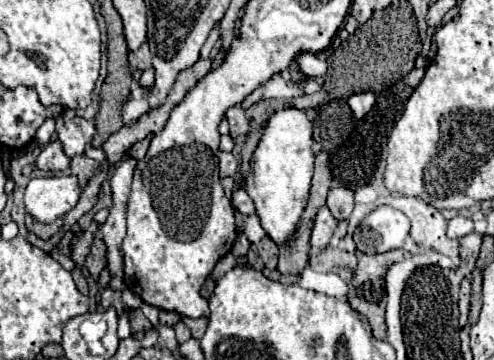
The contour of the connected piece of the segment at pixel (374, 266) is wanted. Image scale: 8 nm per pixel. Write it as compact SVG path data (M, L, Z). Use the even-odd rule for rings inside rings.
M394 249L386 253L366 255L356 251L358 267L348 283L348 303L364 313L372 325L372 333L376 339L386 337L386 323L384 323L384 307L386 307L386 295L384 295L384 273L392 261L400 261L408 257L408 251Z

